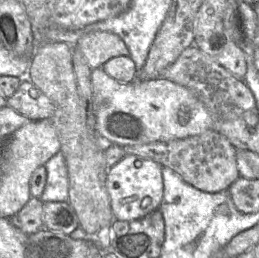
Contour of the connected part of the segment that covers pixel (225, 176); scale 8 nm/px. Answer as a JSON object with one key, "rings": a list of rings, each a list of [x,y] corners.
{"rings":[[[214,129],[183,139],[123,147],[126,155],[138,155],[169,167],[186,183],[204,192],[217,193],[228,190],[240,177],[236,163],[237,149]]]}

